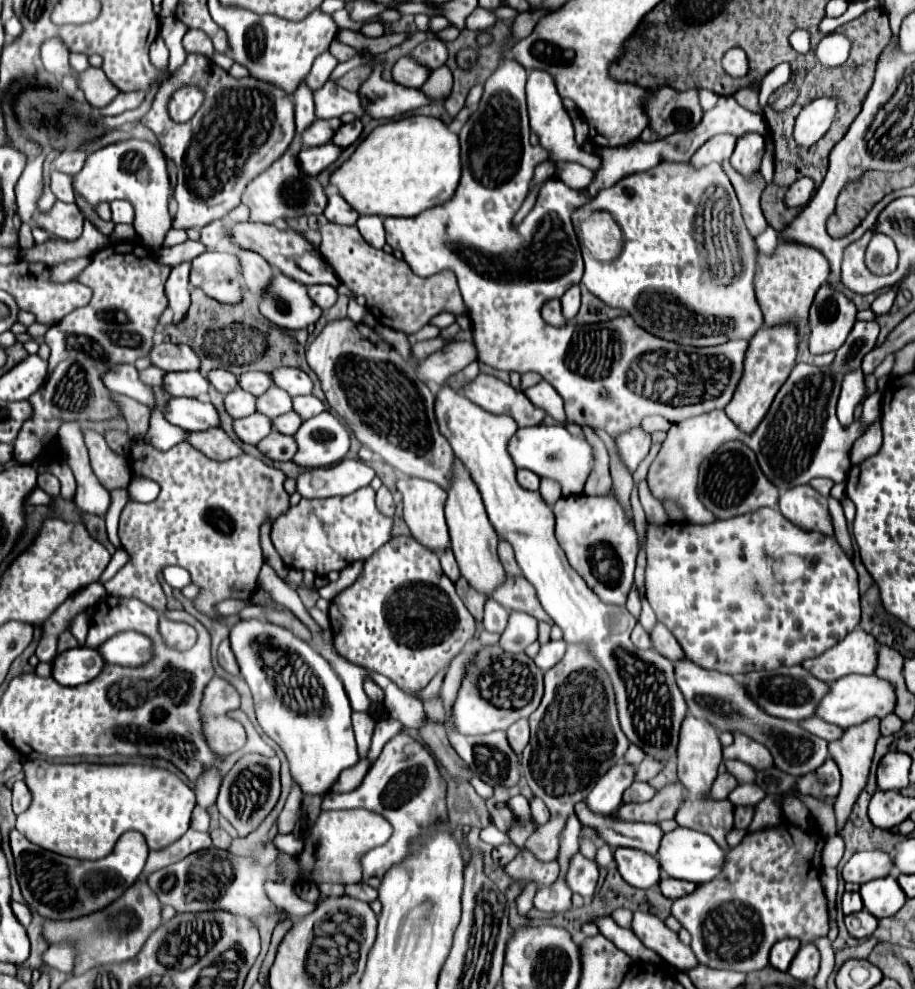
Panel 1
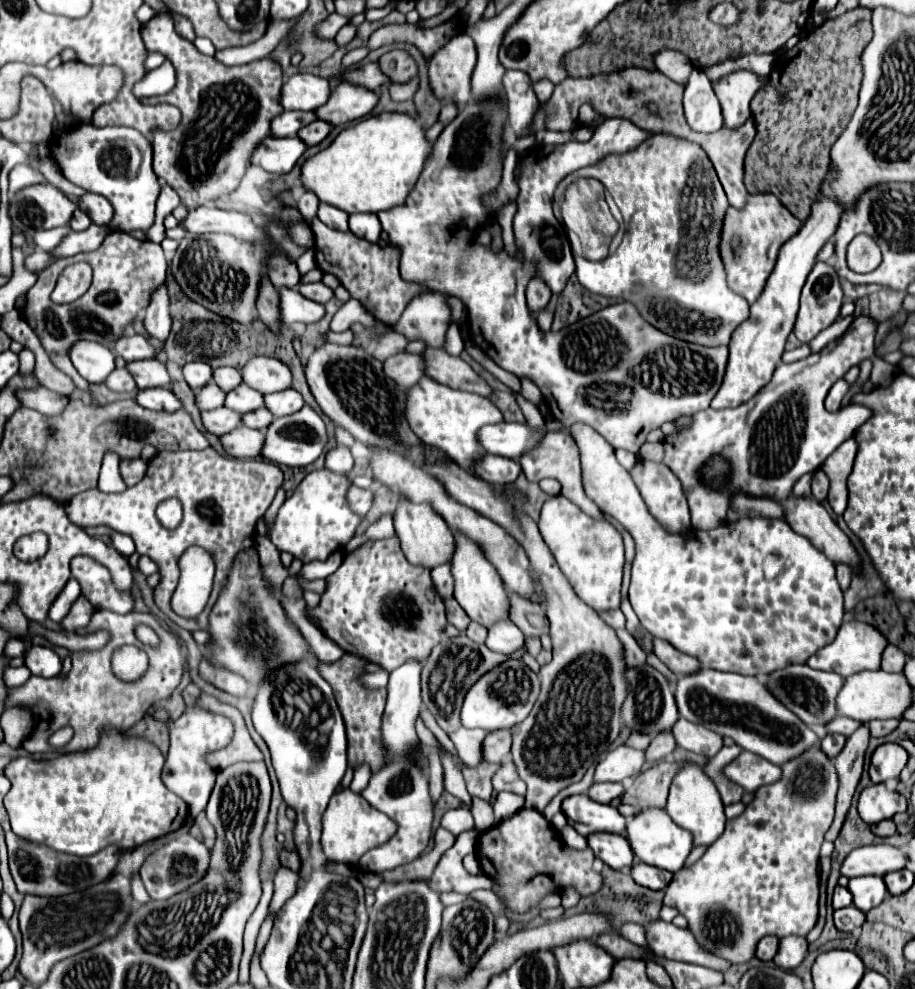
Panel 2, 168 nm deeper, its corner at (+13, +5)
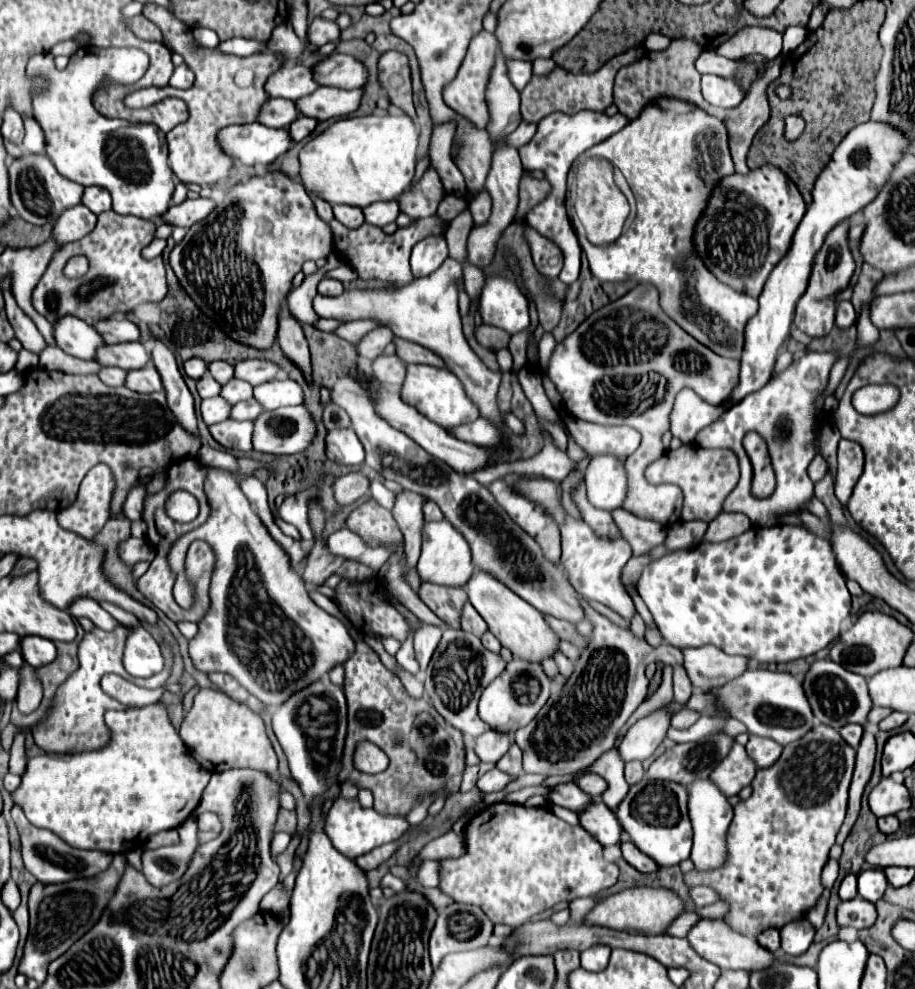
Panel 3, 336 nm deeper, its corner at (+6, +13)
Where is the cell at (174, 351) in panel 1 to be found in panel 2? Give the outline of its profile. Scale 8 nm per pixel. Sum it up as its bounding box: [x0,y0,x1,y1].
[114,336,156,362]

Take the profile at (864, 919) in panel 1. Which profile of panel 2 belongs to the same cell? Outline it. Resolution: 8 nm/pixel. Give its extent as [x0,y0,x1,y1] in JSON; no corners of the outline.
[834,906,866,932]

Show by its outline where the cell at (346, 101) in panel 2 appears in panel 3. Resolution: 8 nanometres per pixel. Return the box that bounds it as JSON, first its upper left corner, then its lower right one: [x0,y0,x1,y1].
[297,86,363,120]

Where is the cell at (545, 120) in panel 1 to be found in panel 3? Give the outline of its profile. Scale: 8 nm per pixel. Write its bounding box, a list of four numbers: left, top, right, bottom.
[507,60,531,92]

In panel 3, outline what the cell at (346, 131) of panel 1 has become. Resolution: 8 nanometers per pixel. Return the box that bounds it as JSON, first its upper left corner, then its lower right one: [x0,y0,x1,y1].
[289,116,319,142]

